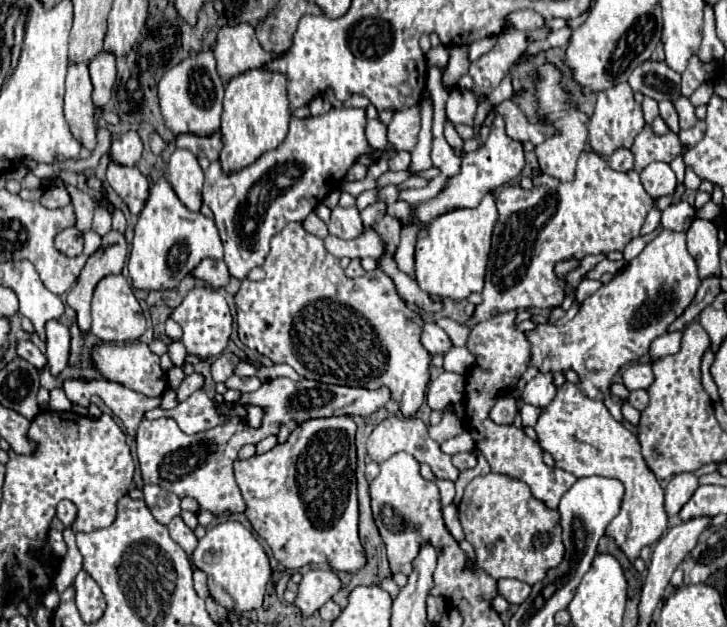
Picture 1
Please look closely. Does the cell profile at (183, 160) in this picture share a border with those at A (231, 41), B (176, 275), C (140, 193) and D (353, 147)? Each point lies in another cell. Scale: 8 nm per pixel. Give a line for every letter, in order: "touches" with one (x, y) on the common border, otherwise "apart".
A: apart
B: touches (177, 195)
C: apart
D: touches (202, 186)

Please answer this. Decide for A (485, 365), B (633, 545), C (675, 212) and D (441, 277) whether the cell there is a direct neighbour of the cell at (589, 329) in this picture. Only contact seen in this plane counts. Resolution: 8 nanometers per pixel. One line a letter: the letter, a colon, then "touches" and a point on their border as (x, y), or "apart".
A: touches (531, 348)
B: touches (588, 394)
C: touches (674, 230)
D: apart

